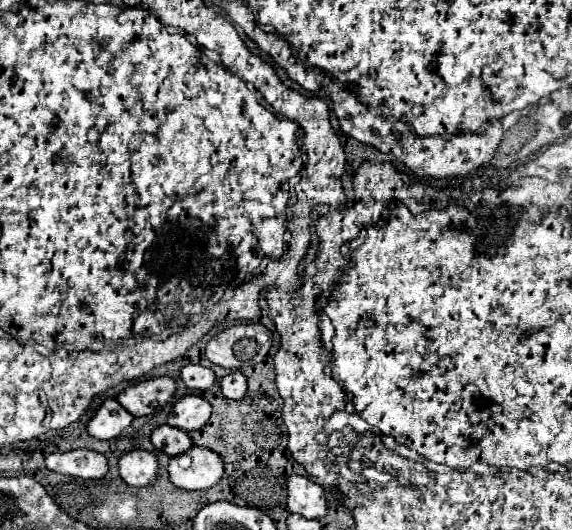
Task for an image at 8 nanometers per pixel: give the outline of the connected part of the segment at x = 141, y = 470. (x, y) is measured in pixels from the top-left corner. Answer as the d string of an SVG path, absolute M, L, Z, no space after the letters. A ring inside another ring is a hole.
M143 449L129 451L119 459L119 473L131 487L149 487L159 477L157 455Z

